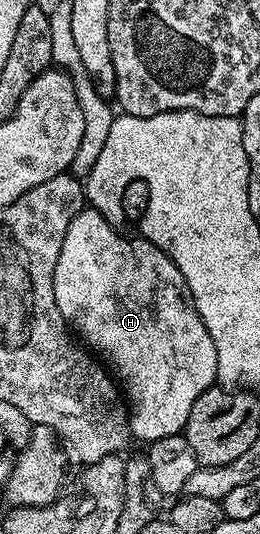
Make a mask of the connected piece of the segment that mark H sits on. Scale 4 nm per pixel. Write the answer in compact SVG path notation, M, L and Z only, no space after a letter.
M92 206L85 207L70 222L66 238L62 238L58 266L54 266L54 302L58 302L69 329L99 353L110 368L112 363L111 371L130 405L129 433L143 442L178 436L184 431L190 410L194 410L194 402L216 384L218 354L214 354L210 330L206 330L178 266L149 240L127 240L112 229L112 222Z

